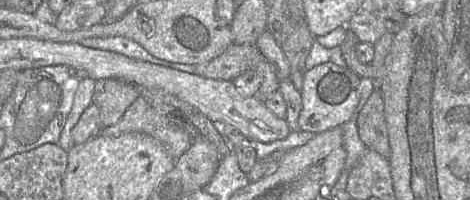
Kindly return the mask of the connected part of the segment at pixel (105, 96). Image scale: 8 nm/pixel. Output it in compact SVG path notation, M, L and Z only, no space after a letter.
M123 80L98 83L93 102L100 110L101 130L115 125L139 96L139 87Z

